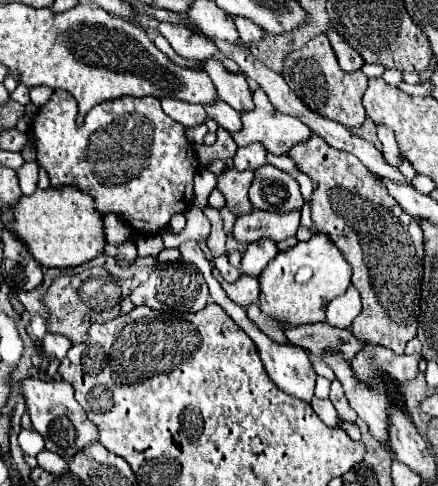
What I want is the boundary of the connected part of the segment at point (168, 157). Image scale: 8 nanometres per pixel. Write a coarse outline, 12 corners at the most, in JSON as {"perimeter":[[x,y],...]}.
{"perimeter":[[55,91],[37,163],[157,235],[195,199],[197,155],[157,97]]}

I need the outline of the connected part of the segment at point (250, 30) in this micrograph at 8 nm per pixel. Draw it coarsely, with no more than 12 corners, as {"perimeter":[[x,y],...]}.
{"perimeter":[[247,17],[235,19],[239,37],[251,45],[261,37],[261,27]]}

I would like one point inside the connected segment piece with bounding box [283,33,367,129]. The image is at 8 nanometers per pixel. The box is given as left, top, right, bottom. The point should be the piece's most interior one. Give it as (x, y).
(312, 72)

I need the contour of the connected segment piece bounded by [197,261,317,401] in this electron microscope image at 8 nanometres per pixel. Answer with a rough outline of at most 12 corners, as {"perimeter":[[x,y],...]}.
{"perimeter":[[199,263],[209,295],[257,345],[269,379],[303,401],[317,373],[301,347],[279,345],[221,291],[211,265]]}

